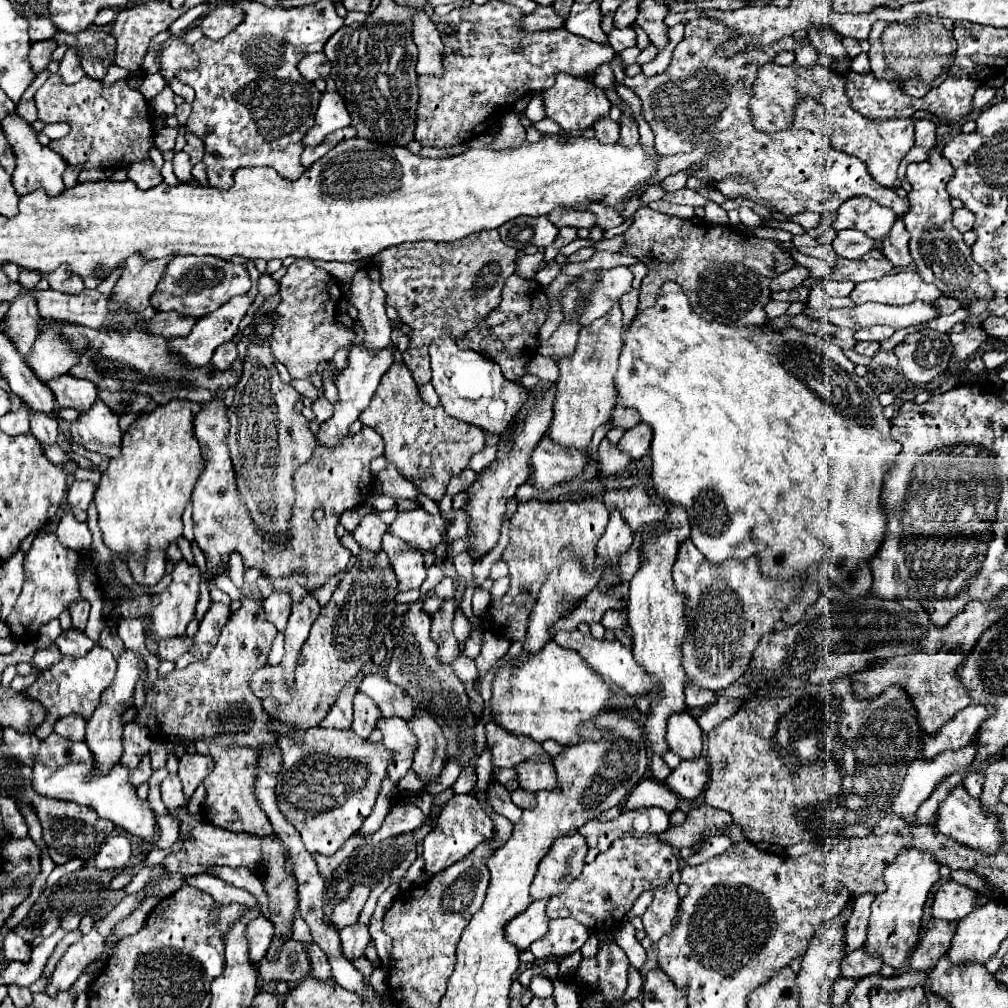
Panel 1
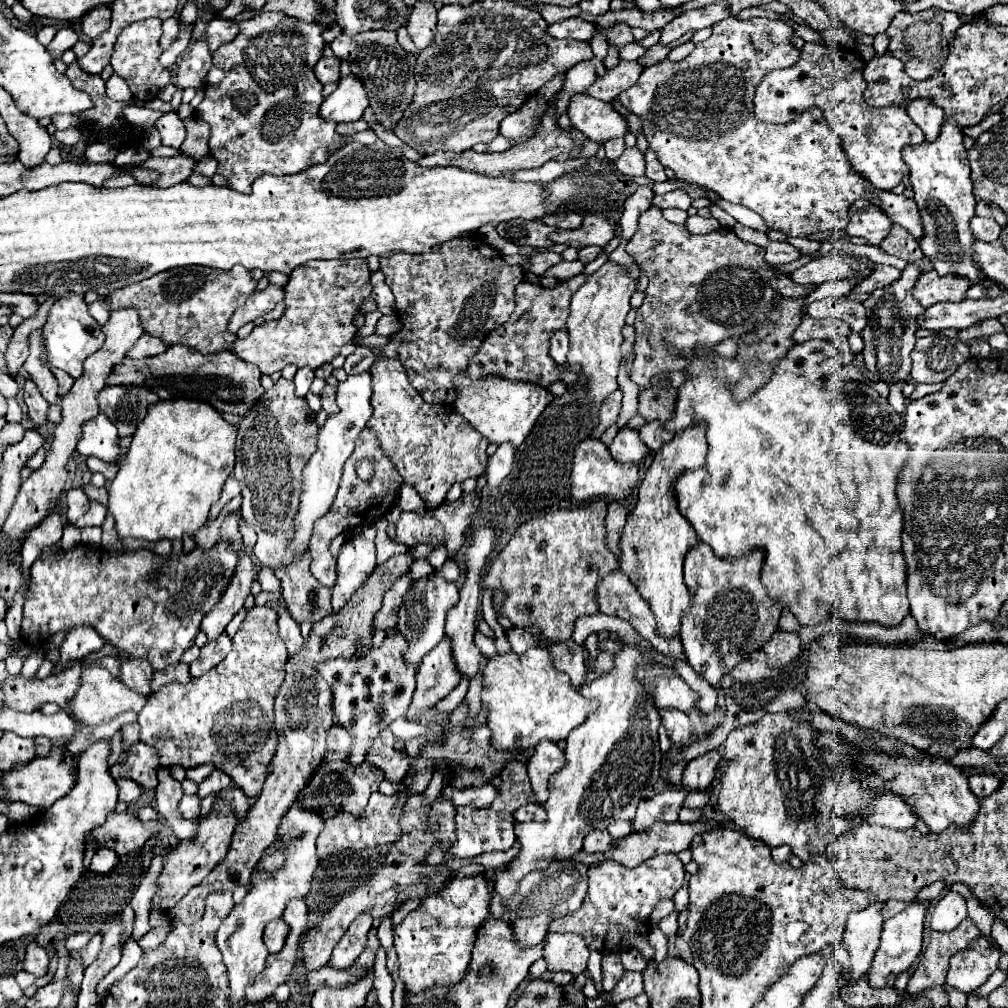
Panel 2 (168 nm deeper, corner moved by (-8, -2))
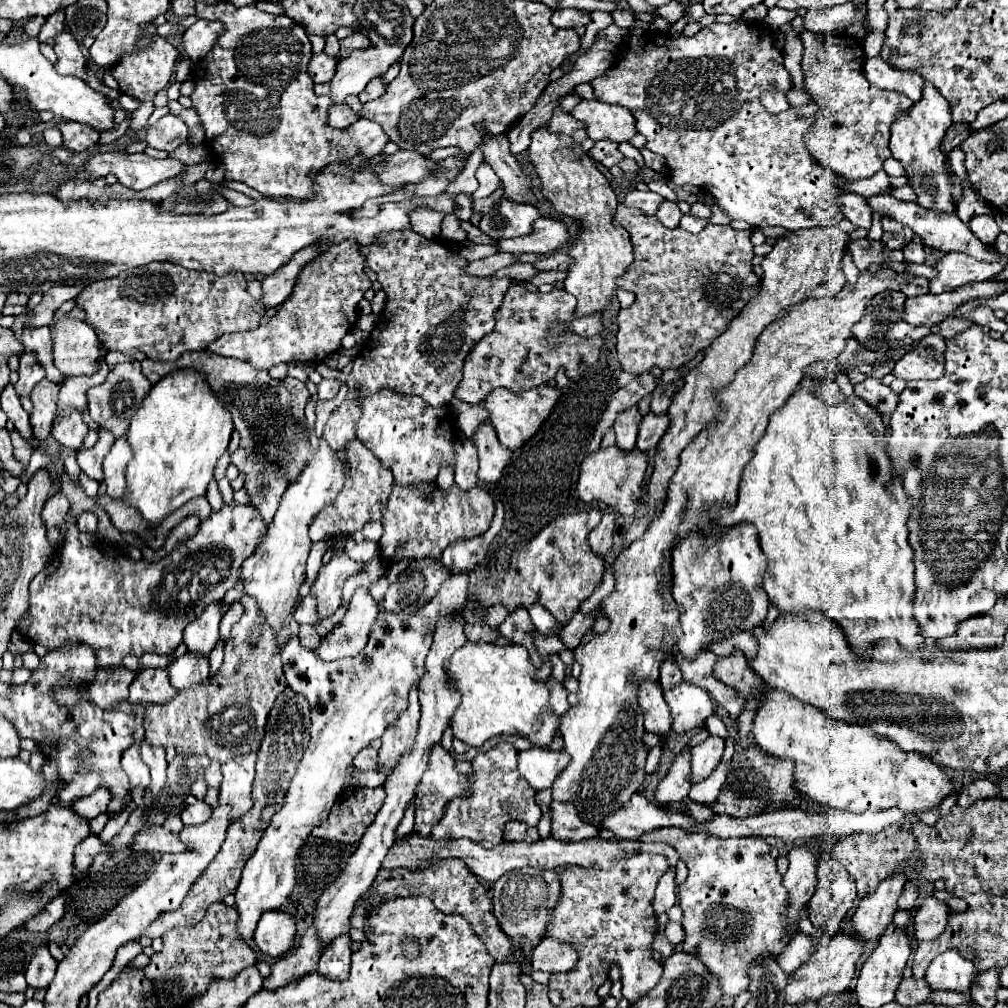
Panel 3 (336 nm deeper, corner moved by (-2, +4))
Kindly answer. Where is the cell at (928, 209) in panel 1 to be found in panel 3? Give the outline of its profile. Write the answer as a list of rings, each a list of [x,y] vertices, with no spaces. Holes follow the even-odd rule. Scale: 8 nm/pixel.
[[[924,82],[922,98],[912,104],[906,114],[898,114],[894,120],[894,126],[890,126],[892,138],[890,138],[890,150],[892,156],[904,166],[910,186],[918,194],[918,204],[924,208],[934,208],[942,212],[954,212],[954,198],[952,198],[952,182],[944,168],[944,154],[940,150],[940,140],[946,134],[948,126],[952,124],[952,112],[950,104],[942,94],[936,90],[932,82]]]

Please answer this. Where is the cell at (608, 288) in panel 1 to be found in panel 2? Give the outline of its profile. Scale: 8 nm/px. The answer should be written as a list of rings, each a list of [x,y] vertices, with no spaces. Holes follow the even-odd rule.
[[[578,274],[566,282],[558,282],[552,288],[526,280],[520,282],[516,286],[516,308],[510,320],[496,328],[496,332],[490,332],[486,336],[484,344],[468,364],[470,378],[474,380],[480,376],[498,374],[510,380],[528,380],[544,388],[556,382],[560,378],[558,364],[550,358],[548,344],[556,330],[566,330],[566,320],[570,316],[570,298],[586,282],[586,278],[586,274]]]

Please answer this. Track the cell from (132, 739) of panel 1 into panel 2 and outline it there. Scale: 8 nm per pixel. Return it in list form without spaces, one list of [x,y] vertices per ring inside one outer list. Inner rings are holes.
[[[144,742],[134,744],[128,750],[126,758],[112,766],[112,774],[116,774],[116,778],[136,780],[146,790],[156,788],[158,770],[160,770],[160,760],[156,760],[156,752],[152,752],[152,748],[148,748],[148,744]]]

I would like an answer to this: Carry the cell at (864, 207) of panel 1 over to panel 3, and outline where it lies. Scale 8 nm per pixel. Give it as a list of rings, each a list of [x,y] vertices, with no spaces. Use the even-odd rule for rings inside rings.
[[[846,192],[838,196],[838,208],[844,214],[844,218],[848,218],[854,226],[866,228],[866,230],[872,226],[872,208],[866,202],[866,198]]]

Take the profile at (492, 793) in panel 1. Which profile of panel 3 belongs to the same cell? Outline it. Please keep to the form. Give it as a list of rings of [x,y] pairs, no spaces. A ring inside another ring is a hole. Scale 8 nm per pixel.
[[[440,744],[434,746],[434,750],[430,750],[430,766],[426,768],[426,774],[422,776],[422,782],[414,794],[414,810],[416,810],[416,834],[420,836],[430,836],[430,830],[434,824],[438,824],[438,820],[442,818],[444,806],[458,794],[466,794],[466,776],[462,776],[456,766],[454,766],[454,758],[450,756],[450,752],[446,748],[442,748]]]

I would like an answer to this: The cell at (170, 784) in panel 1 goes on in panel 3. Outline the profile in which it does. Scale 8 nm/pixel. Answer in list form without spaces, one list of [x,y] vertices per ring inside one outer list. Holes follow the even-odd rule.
[[[190,796],[180,818],[184,824],[202,824],[210,818],[210,814],[212,814],[212,808],[206,802]]]

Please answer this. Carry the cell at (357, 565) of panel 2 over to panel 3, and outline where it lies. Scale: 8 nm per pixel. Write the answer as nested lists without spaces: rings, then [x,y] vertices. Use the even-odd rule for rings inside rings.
[[[346,552],[334,556],[326,566],[320,568],[318,580],[312,588],[312,594],[318,602],[316,610],[318,610],[320,620],[332,616],[338,610],[338,606],[342,602],[344,580],[352,574],[358,574],[358,570],[362,570],[362,564],[350,560],[346,556]]]

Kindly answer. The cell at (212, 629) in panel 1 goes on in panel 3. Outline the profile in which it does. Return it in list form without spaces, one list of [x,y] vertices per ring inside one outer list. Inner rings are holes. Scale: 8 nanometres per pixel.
[[[184,654],[174,660],[172,666],[168,666],[170,682],[174,688],[184,690],[194,684],[202,684],[208,680],[208,658],[200,654]]]

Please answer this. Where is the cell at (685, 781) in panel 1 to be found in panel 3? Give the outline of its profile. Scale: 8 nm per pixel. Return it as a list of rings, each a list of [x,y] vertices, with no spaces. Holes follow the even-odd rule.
[[[710,736],[706,742],[692,748],[692,780],[702,782],[714,772],[724,754],[724,740]]]

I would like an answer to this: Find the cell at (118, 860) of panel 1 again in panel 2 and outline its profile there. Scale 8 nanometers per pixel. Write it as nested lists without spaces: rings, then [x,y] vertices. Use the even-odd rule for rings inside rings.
[[[100,848],[100,850],[94,854],[94,858],[92,858],[90,870],[92,870],[92,872],[98,872],[98,874],[106,874],[106,872],[110,872],[110,870],[114,868],[116,860],[118,860],[116,852],[112,852],[110,848]]]

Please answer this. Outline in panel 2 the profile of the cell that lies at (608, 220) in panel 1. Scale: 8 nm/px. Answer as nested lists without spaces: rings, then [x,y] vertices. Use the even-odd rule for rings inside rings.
[[[586,214],[584,222],[576,230],[558,230],[550,238],[556,244],[568,244],[568,246],[606,246],[614,238],[614,226],[608,222],[602,214]]]

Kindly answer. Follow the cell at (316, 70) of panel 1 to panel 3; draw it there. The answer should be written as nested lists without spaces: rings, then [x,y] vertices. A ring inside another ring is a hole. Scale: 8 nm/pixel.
[[[314,54],[310,64],[308,64],[308,74],[314,80],[314,84],[324,84],[330,82],[334,78],[336,72],[336,58],[322,54]]]

